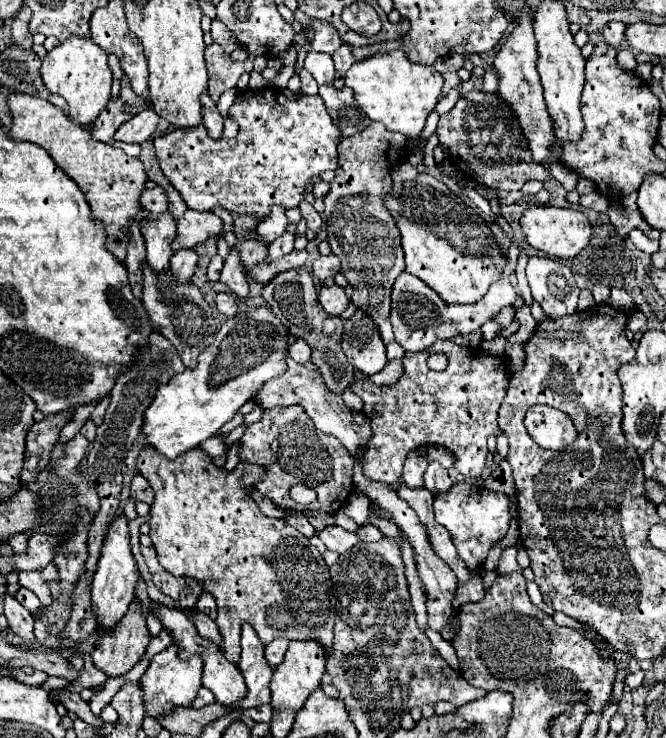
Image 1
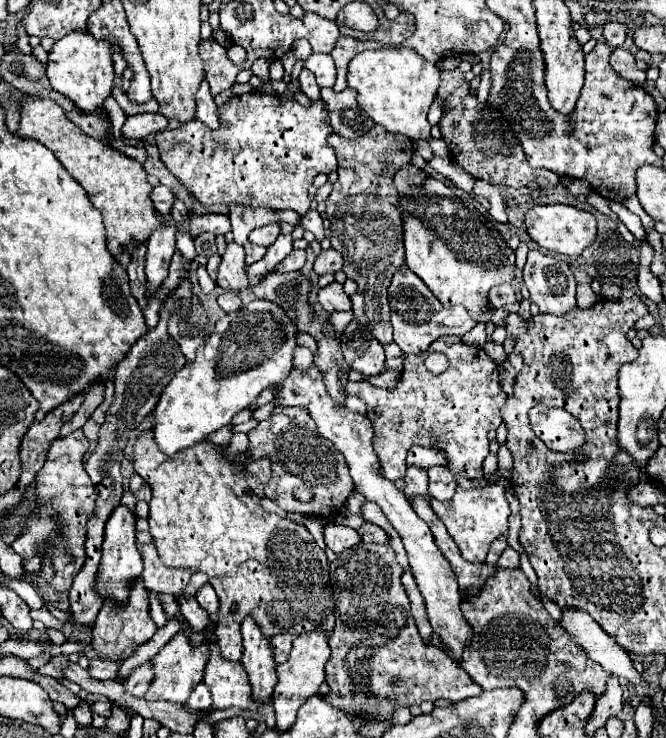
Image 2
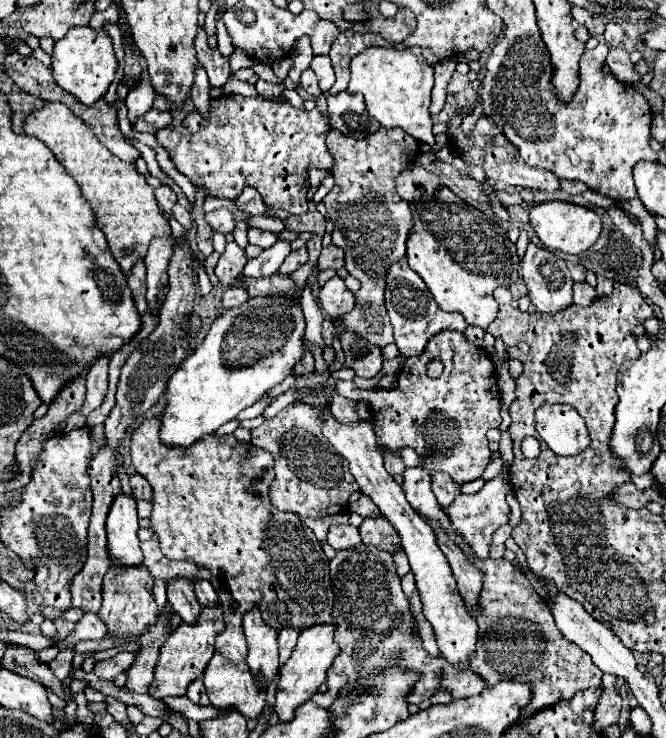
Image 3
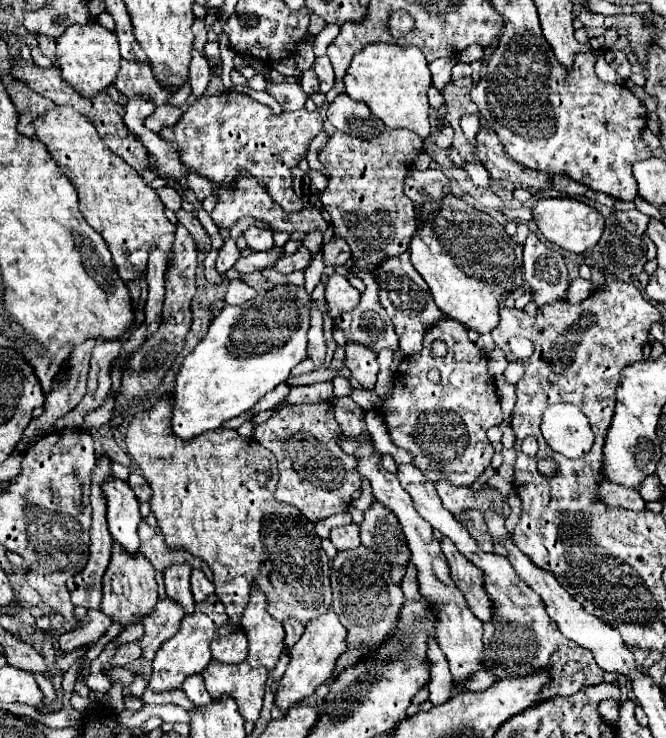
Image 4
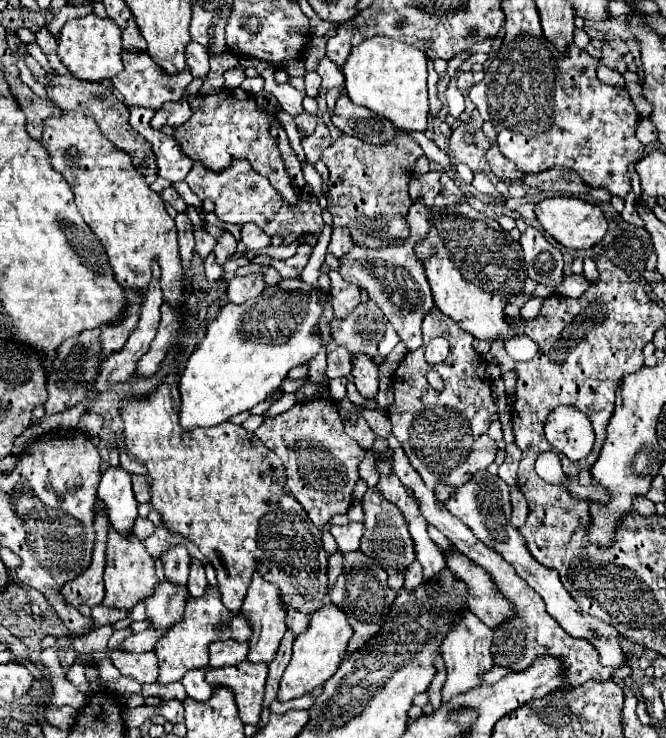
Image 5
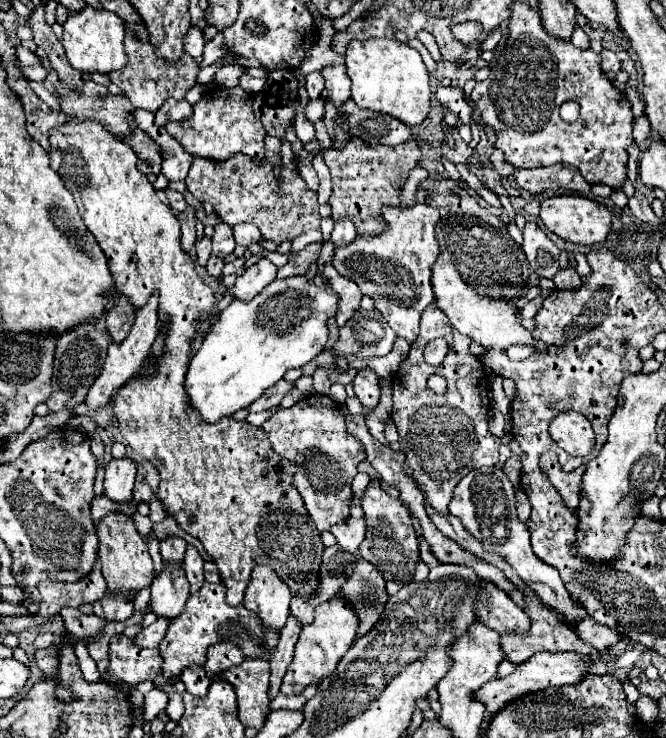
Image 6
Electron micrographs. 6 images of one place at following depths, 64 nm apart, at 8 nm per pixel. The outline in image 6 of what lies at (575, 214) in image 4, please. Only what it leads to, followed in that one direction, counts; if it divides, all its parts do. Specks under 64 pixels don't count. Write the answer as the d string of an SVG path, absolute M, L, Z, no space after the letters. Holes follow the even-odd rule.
M564 194L564 196L554 196L546 198L540 202L540 220L542 224L554 232L556 236L564 238L566 242L590 246L596 242L602 242L608 232L610 232L610 212L606 206L598 204L596 200L588 200L584 196L574 196L574 194Z

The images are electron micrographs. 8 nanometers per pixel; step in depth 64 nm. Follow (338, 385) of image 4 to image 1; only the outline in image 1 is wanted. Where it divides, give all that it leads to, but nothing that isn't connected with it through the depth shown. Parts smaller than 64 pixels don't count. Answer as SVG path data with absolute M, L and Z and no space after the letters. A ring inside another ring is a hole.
M436 340L430 348L426 348L424 352L406 352L404 356L404 374L402 378L392 384L392 386L376 386L368 380L356 382L352 386L352 392L356 392L362 402L364 402L364 416L370 420L372 426L372 438L368 442L366 454L364 454L364 462L362 462L362 472L364 476L368 476L370 480L382 482L382 484L394 484L400 480L402 476L402 464L404 464L404 456L408 454L408 450L412 446L430 442L436 446L444 446L448 448L456 462L454 468L466 476L466 478L480 478L482 468L486 464L486 456L488 456L488 448L486 448L486 440L488 436L498 436L498 408L506 396L508 384L510 384L510 374L506 368L506 362L502 356L492 356L486 354L484 350L474 350L472 358L476 358L476 362L464 362L464 348L454 344L452 340ZM432 352L440 352L448 358L448 366L442 372L434 372L428 368L426 360Z

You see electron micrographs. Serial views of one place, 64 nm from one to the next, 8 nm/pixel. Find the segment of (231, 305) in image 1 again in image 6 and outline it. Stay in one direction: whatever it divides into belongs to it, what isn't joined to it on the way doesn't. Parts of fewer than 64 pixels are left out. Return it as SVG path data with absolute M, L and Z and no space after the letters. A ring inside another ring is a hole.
M262 258L258 264L250 266L242 276L238 276L228 292L232 294L232 298L252 300L264 290L264 286L268 286L276 278L276 270L278 268L268 258Z

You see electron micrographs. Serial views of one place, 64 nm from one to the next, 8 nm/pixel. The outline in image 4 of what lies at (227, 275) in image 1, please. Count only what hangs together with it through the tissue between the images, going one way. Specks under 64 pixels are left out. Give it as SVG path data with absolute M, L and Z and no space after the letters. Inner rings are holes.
M230 238L224 242L224 246L218 252L218 260L216 260L216 270L220 276L224 276L230 268L234 268L234 264L238 262L238 258L242 256L242 252L238 250L236 242Z

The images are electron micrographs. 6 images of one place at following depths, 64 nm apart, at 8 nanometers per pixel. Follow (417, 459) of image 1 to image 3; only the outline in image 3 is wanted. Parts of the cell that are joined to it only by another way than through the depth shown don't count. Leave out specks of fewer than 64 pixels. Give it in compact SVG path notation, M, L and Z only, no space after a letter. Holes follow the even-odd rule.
M406 468L402 476L404 476L402 488L406 492L406 500L410 502L410 506L422 518L432 520L434 524L438 522L448 532L448 536L462 548L466 558L484 572L484 586L478 598L478 610L470 612L470 616L476 618L478 624L478 644L470 660L470 670L476 672L478 676L484 676L484 682L488 686L494 686L504 680L524 682L532 686L532 700L528 702L524 712L520 712L518 722L524 722L528 716L534 716L536 712L550 708L560 700L570 700L580 690L600 688L602 686L600 668L592 664L592 658L584 650L580 650L576 644L566 640L564 634L558 632L550 608L534 592L524 572L506 560L472 558L472 552L468 550L466 542L452 530L452 526L448 524L448 516L444 516L442 508L432 496L428 472L424 468Z

